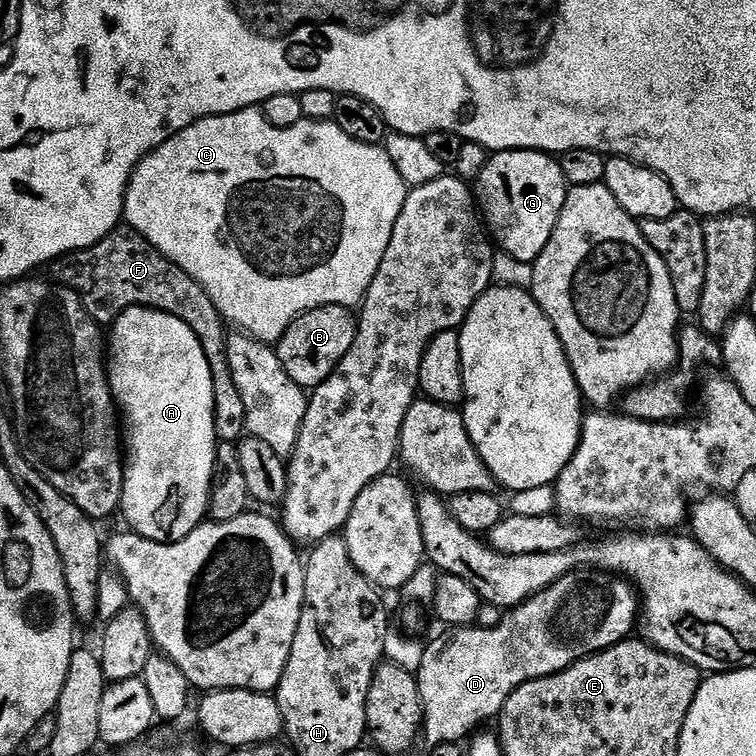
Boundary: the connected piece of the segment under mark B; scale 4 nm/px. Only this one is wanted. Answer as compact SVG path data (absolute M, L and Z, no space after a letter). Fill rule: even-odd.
M327 304L303 312L274 346L286 374L290 374L290 378L294 378L294 382L298 382L298 386L305 390L317 388L326 382L338 362L346 358L350 346L354 346L356 322L353 309L344 308L341 304Z

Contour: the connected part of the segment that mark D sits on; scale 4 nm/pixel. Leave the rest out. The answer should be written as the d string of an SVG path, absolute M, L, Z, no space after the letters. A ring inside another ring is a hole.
M581 568L558 578L526 603L505 611L494 629L469 626L444 630L432 645L429 643L425 647L420 671L415 673L424 707L422 740L428 748L467 741L479 729L476 728L479 724L499 717L506 698L510 698L518 686L558 674L596 652L621 644L633 635L637 624L638 593L635 587L613 573Z

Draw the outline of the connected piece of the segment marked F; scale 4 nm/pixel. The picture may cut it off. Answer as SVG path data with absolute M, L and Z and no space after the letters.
M118 226L106 234L102 242L61 256L55 261L55 268L55 279L78 294L82 306L101 326L111 326L127 308L153 308L186 322L186 326L194 330L206 354L206 362L210 362L210 374L216 387L214 430L217 441L236 444L245 435L246 406L242 403L242 394L238 394L238 386L234 386L234 374L230 370L229 329L210 294L206 294L182 266L170 262L152 243L142 238L142 234L130 227Z

